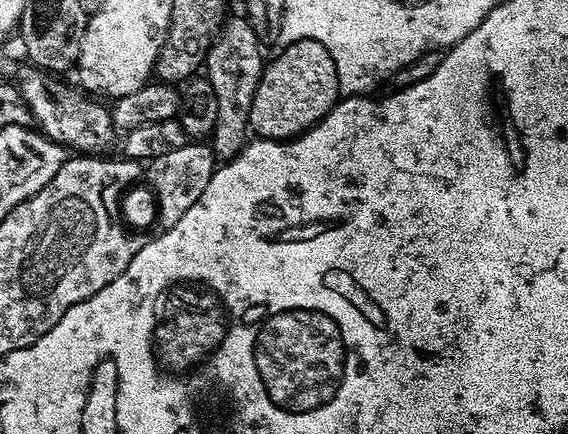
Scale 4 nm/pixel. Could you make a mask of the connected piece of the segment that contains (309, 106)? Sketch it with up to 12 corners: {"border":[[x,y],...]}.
{"border":[[311,39],[264,66],[250,130],[307,132],[341,97],[336,64]]}

